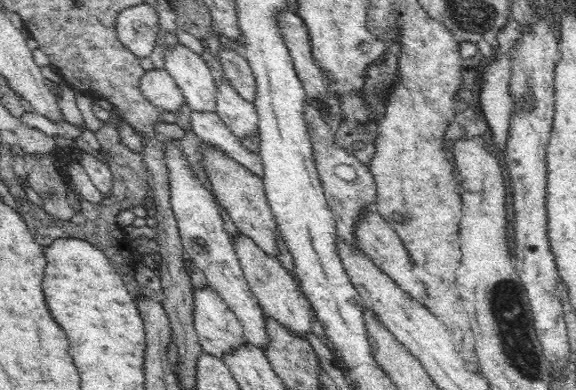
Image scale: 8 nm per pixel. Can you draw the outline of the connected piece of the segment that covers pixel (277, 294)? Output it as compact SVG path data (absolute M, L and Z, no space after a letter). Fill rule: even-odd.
M242 233L234 236L233 245L248 286L258 299L266 317L277 321L285 329L291 330L294 335L305 336L306 332L310 332L313 323L308 299L303 292L300 292L295 278L280 264L277 257L265 253L250 237L246 237Z

